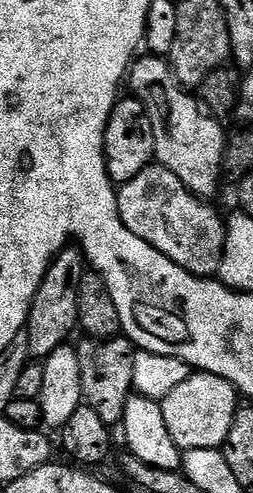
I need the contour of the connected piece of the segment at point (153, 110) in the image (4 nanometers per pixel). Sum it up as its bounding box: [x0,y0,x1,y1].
[128,54,228,198]

